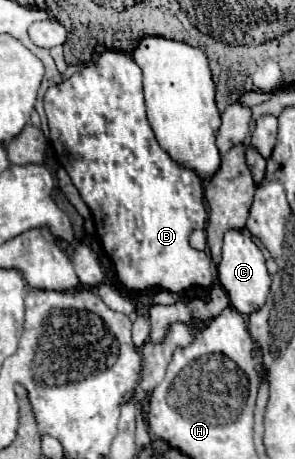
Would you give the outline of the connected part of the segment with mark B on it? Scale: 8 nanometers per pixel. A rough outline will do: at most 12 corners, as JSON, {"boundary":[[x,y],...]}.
{"boundary":[[105,51],[43,107],[127,289],[211,287],[203,183]]}

